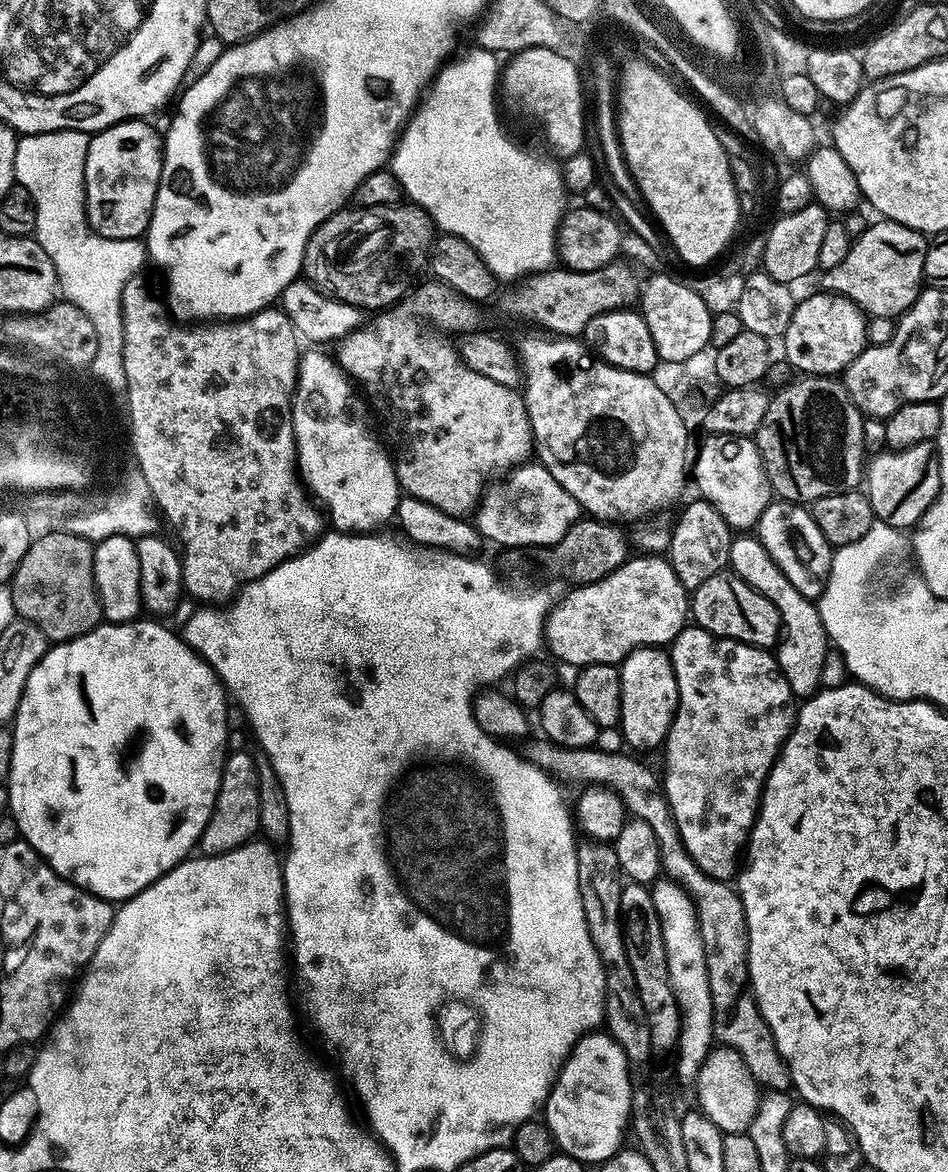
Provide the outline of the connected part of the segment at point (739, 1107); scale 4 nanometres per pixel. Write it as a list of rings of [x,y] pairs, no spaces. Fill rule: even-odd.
[[[723,1046],[713,1047],[706,1062],[702,1062],[702,1070],[697,1078],[694,1091],[699,1111],[704,1113],[714,1126],[725,1132],[747,1132],[758,1114],[762,1089],[756,1079],[750,1074],[746,1062],[742,1062],[739,1054],[733,1048]]]

